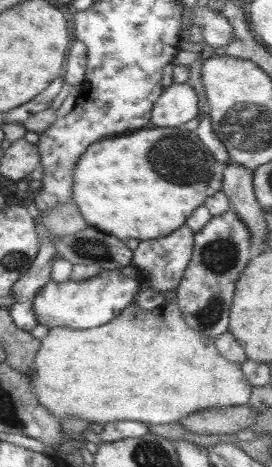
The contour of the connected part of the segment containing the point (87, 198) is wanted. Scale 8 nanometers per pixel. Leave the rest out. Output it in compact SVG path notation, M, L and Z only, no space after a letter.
M183 127L139 129L129 137L111 135L87 147L72 172L71 196L83 220L97 231L123 242L128 239L157 239L185 226L191 213L204 204L208 197L208 182L217 169L217 161L195 131L189 132Z

